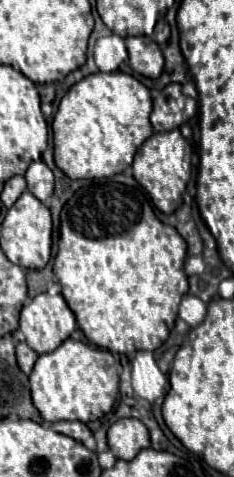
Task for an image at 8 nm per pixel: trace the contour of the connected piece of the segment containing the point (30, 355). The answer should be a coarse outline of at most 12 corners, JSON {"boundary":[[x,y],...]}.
{"boundary":[[26,343],[16,345],[16,359],[22,373],[30,375],[38,353]]}

